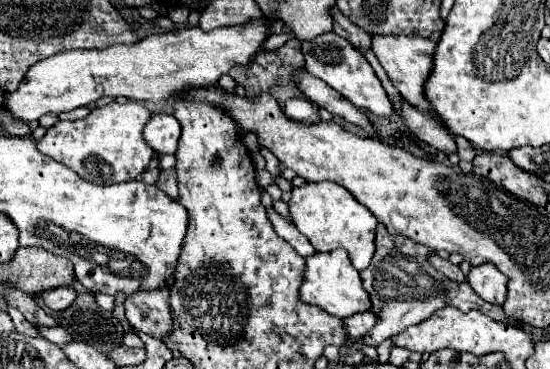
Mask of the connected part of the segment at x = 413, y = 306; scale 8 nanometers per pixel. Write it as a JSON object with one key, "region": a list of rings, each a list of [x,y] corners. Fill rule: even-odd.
{"region":[[[381,223],[377,225],[375,243],[377,243],[375,257],[373,257],[369,269],[361,271],[361,279],[371,297],[371,303],[373,303],[371,309],[379,315],[379,323],[363,337],[365,345],[377,347],[385,339],[399,335],[407,327],[425,321],[429,315],[433,315],[437,309],[443,309],[443,307],[457,307],[463,313],[477,309],[491,319],[509,323],[509,319],[503,313],[503,307],[489,305],[487,301],[481,301],[481,297],[477,297],[477,293],[471,289],[471,285],[467,281],[455,283],[455,281],[447,279],[443,273],[437,273],[437,269],[433,269],[427,263],[429,249],[425,245],[409,241],[409,237],[389,235]],[[419,253],[423,253],[425,257],[419,259]]]}

